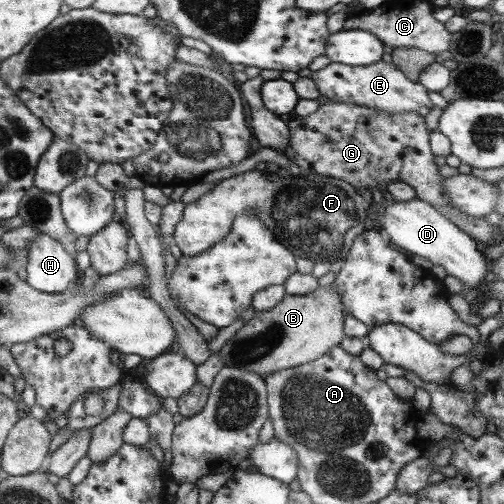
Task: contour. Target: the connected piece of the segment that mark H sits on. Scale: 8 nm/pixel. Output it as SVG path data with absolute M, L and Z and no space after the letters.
M39 233L36 239L32 240L31 250L29 250L29 257L27 265L25 266L27 273L26 281L37 290L47 294L59 294L71 288L82 276L78 271L78 263L76 258L73 258L67 250L65 245L61 244L48 234Z

